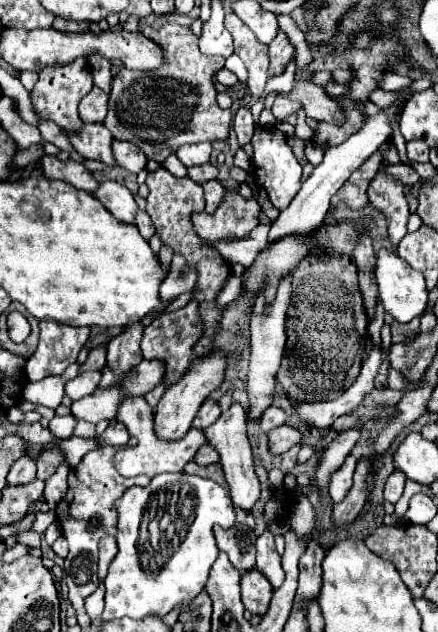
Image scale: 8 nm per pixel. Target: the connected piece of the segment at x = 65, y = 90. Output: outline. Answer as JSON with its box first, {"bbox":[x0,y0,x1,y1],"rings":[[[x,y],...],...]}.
{"bbox":[31,59,93,133],"rings":[[[75,59],[69,65],[57,65],[57,67],[45,67],[39,73],[39,81],[33,87],[31,101],[37,113],[49,121],[55,121],[59,127],[71,133],[79,133],[83,127],[83,121],[77,113],[79,101],[93,89],[93,77],[87,67],[87,59]]]}

